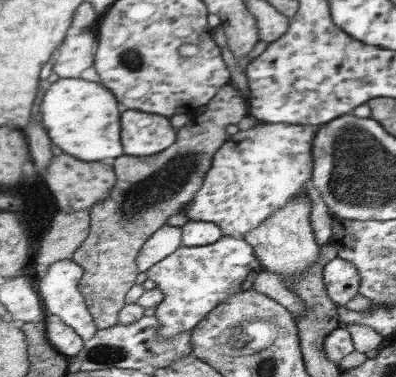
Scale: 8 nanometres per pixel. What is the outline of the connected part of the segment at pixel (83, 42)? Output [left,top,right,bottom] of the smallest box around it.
[52,30,98,78]

